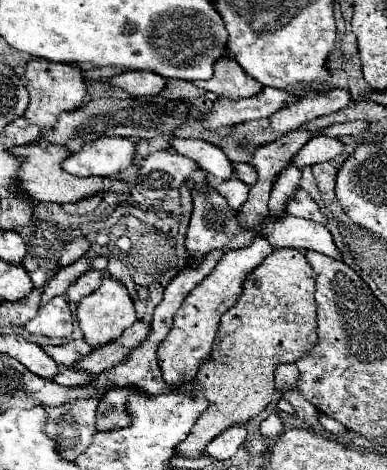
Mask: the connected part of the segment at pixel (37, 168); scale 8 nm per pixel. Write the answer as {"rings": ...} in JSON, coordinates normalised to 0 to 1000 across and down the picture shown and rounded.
{"rings":[[[83,306],[78,315],[47,315],[47,332],[67,332],[67,349],[57,353],[52,366],[52,400],[88,417],[98,430],[145,430],[145,434],[171,434],[171,430],[207,430],[217,421],[248,417],[248,413],[274,413],[274,409],[300,409],[300,413],[320,413],[331,409],[331,391],[300,379],[264,379],[264,374],[233,374],[233,379],[202,379],[176,370],[160,357],[160,345],[186,332],[181,319],[171,319],[165,311],[103,311],[103,306]]]}

